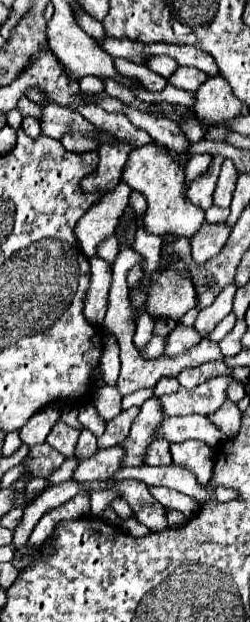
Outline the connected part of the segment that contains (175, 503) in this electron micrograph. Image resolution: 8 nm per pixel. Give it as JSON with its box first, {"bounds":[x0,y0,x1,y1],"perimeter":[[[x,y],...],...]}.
{"bounds":[150,487,200,517],"perimeter":[[[150,487],[150,493],[152,497],[166,509],[176,509],[180,513],[184,513],[186,517],[192,517],[200,505],[196,503],[196,499],[190,499],[188,495],[184,493],[178,493],[178,491],[172,491],[172,489],[166,489],[166,487]]]}

